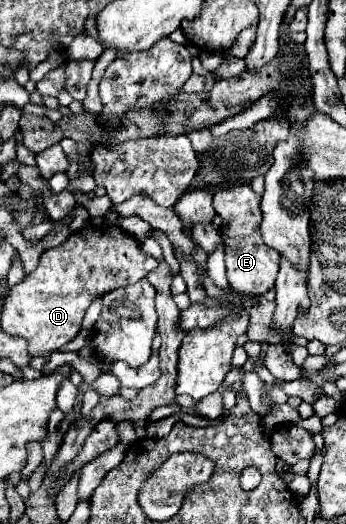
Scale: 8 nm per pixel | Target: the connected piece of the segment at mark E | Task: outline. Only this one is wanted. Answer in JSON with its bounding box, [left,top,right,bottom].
[214,186,278,294]

